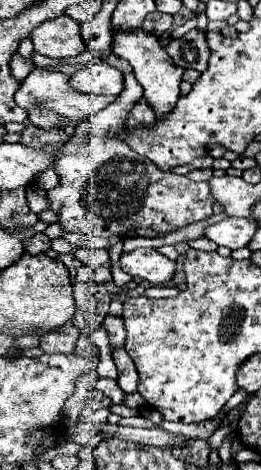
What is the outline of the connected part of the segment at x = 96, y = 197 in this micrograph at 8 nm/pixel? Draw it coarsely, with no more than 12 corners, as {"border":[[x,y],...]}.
{"border":[[142,86],[78,126],[48,198],[66,232],[156,238],[212,216],[208,182],[122,142]]}

